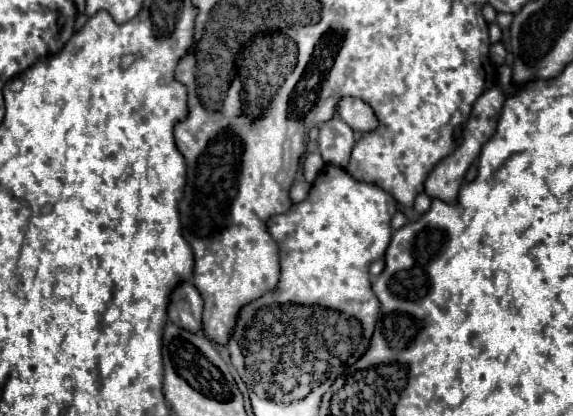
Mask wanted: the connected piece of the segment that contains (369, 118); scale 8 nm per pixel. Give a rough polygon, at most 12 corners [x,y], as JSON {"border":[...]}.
{"border":[[344,97],[342,117],[358,133],[378,127],[378,117],[362,99]]}

